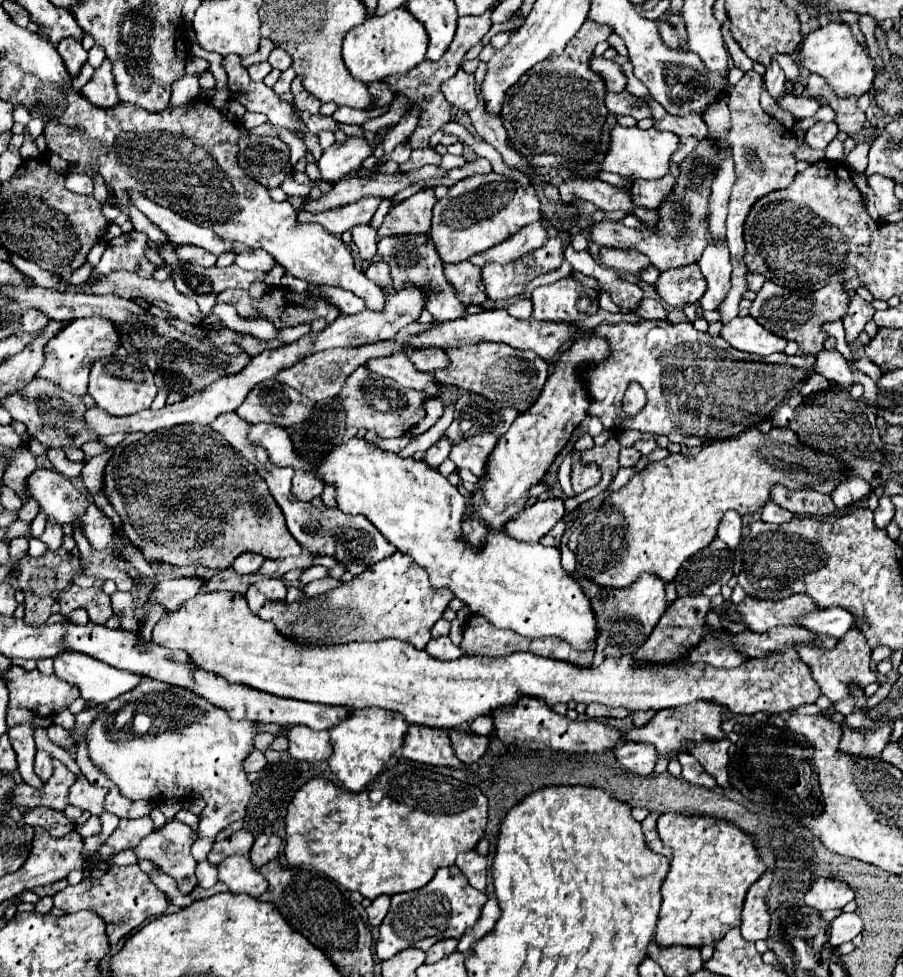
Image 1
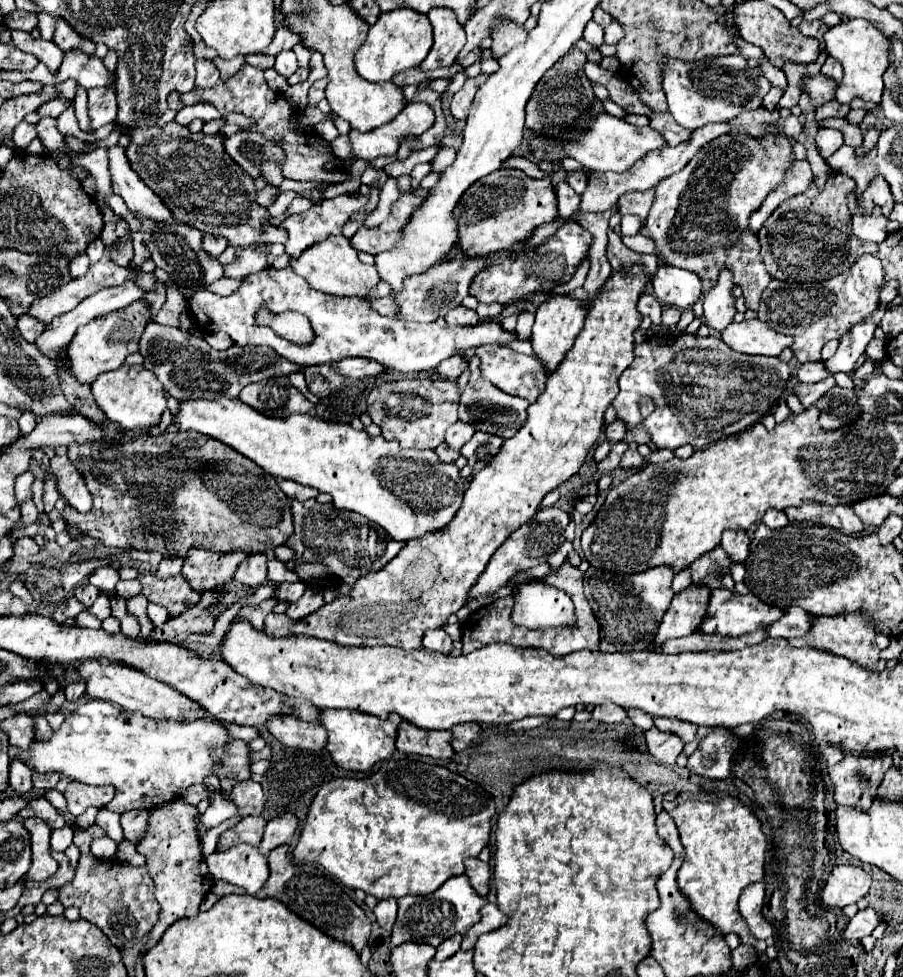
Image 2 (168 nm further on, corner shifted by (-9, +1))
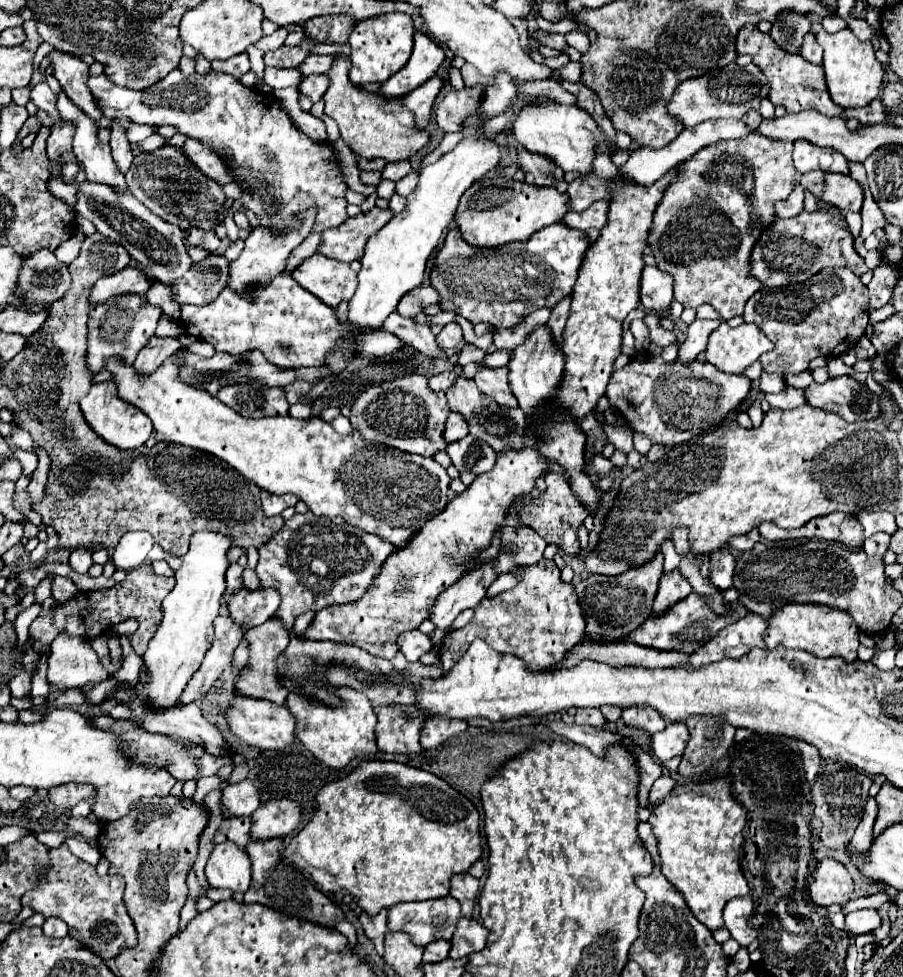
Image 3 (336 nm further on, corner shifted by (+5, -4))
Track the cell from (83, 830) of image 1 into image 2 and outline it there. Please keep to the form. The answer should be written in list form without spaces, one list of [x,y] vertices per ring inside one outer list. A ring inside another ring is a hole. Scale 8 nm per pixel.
[[[63,827],[53,831],[51,835],[51,849],[53,851],[65,851],[69,845],[73,845],[73,829],[71,827]]]

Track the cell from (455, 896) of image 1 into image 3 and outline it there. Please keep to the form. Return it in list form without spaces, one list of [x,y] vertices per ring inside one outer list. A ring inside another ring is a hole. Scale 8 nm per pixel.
[[[451,896],[405,902],[389,908],[389,930],[407,932],[417,946],[427,946],[439,938],[451,940],[459,918],[461,910]]]

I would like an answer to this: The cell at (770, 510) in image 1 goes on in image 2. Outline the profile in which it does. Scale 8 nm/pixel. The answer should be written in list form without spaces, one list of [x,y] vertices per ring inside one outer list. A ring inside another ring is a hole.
[[[769,509],[769,511],[765,513],[765,517],[763,517],[763,523],[765,523],[767,527],[771,527],[771,529],[781,529],[781,527],[785,527],[785,525],[789,523],[789,519],[787,519],[785,511]]]

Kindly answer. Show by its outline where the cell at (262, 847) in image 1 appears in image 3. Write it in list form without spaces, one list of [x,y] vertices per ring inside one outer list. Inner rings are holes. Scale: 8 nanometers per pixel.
[[[289,798],[263,802],[251,814],[251,838],[267,840],[267,838],[283,838],[293,832],[303,820],[303,806]]]

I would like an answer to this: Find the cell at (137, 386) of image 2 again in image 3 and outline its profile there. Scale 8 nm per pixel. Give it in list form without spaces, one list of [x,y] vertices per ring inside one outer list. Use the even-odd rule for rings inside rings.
[[[111,380],[93,384],[89,394],[81,400],[81,412],[89,426],[109,444],[121,448],[121,450],[135,450],[147,442],[147,438],[153,432],[153,424],[145,414],[141,414],[135,406],[129,406],[127,402],[121,402],[117,398],[117,386],[113,386]]]

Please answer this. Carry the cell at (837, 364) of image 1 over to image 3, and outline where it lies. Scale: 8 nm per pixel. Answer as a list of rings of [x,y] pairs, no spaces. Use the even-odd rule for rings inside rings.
[[[761,372],[761,378],[759,378],[759,390],[763,394],[779,394],[781,388],[785,388],[785,382],[781,382],[781,376],[779,374],[767,374],[767,372]]]

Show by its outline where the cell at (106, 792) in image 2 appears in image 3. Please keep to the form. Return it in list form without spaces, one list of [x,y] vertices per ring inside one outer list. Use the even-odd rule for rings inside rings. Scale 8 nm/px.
[[[63,784],[49,788],[49,800],[61,808],[73,808],[77,802],[89,798],[93,794],[93,786],[89,784]]]

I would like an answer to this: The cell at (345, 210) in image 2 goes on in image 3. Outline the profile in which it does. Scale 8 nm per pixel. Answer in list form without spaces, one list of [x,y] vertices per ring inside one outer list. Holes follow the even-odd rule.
[[[305,214],[305,222],[303,222],[301,230],[281,234],[281,238],[277,238],[277,234],[269,234],[269,230],[255,228],[255,230],[251,232],[251,236],[245,240],[245,252],[241,252],[237,260],[229,262],[229,282],[227,282],[227,288],[231,288],[235,294],[247,296],[247,292],[249,292],[253,286],[269,286],[269,282],[271,282],[277,274],[283,272],[285,260],[287,260],[287,256],[291,254],[291,250],[293,250],[295,246],[299,246],[299,244],[309,236],[311,228],[313,228],[313,214]]]

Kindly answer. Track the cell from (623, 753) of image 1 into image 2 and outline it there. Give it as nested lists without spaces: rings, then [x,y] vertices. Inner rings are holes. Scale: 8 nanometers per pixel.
[[[657,727],[645,731],[645,739],[647,739],[647,749],[649,749],[649,755],[663,763],[663,765],[673,765],[677,755],[681,753],[683,749],[683,741],[673,735],[673,733],[665,733],[665,731],[659,731]]]

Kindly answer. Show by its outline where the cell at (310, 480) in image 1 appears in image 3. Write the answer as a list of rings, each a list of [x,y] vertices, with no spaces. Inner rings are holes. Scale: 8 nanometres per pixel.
[[[261,492],[261,508],[263,508],[263,514],[265,516],[277,516],[281,514],[285,508],[289,506],[295,506],[299,502],[299,498],[295,494],[281,494],[281,496],[275,496],[271,492]]]

